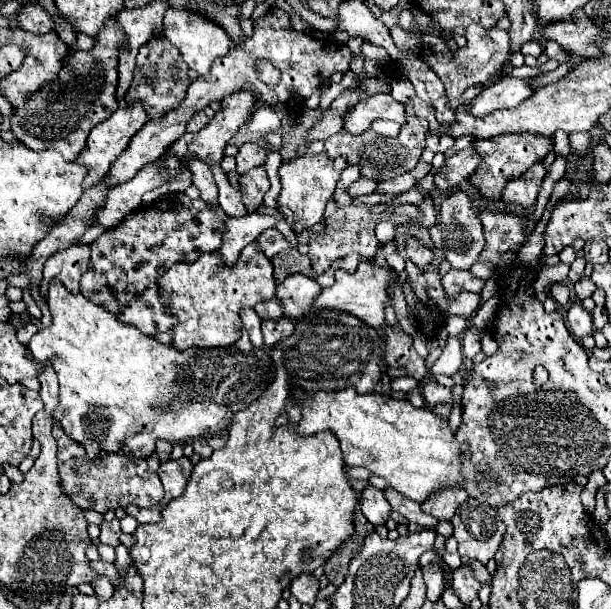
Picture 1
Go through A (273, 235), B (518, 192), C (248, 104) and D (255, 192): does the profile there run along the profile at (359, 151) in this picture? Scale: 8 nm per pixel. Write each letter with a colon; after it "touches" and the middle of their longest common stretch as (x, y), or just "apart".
A: apart
B: apart
C: apart
D: apart

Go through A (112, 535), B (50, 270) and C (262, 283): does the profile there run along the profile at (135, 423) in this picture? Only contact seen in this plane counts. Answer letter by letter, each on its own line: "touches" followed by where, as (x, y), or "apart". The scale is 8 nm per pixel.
A: apart
B: touches (62, 285)
C: touches (207, 347)

